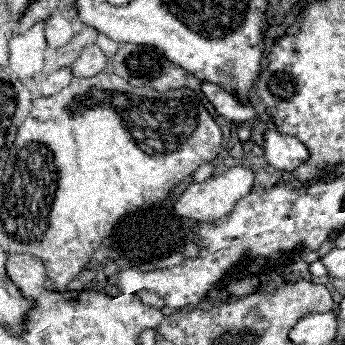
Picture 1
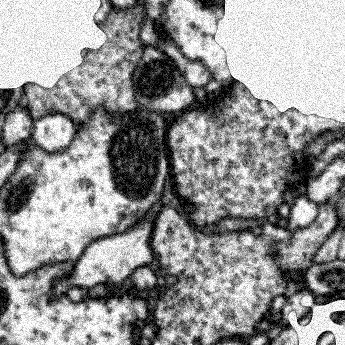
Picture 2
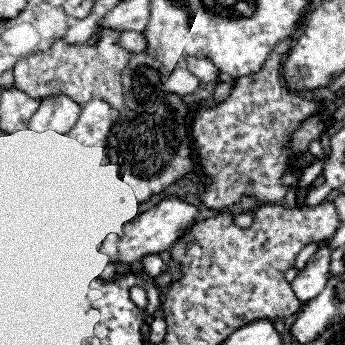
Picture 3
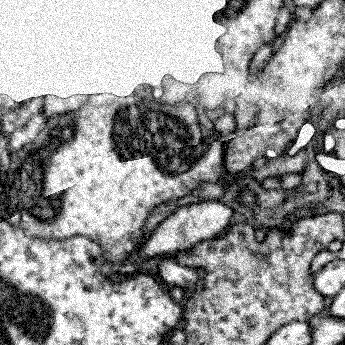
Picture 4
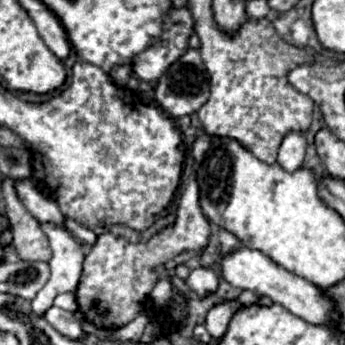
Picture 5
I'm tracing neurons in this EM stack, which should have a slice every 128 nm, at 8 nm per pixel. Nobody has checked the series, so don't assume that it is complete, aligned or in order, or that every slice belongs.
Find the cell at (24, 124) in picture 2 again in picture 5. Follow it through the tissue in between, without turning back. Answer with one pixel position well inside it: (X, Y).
(338, 161)

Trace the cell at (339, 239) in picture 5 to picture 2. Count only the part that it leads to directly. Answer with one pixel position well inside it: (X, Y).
(54, 205)

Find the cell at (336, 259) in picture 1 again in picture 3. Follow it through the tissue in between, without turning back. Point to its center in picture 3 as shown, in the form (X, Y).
(312, 281)

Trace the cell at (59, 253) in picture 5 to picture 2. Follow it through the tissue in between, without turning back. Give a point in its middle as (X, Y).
(303, 213)

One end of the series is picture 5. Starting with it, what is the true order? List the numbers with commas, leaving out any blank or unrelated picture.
5, 2, 3, 4, 1

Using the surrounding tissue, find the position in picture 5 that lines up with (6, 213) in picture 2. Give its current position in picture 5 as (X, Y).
(338, 213)

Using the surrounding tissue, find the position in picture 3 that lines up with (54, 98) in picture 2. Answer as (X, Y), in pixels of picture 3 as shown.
(48, 109)

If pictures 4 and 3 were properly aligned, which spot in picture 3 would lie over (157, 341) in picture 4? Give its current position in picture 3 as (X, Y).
(142, 334)

